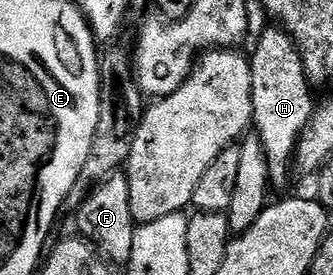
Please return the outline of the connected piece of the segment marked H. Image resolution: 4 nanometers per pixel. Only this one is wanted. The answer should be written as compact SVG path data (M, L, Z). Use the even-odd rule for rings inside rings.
M273 27L263 30L254 53L249 53L248 59L252 70L252 124L261 138L264 154L268 154L271 185L278 189L290 180L290 168L292 172L298 140L310 125L310 119L314 117L316 99L310 93L312 85L306 76L296 42L287 34L285 28Z

